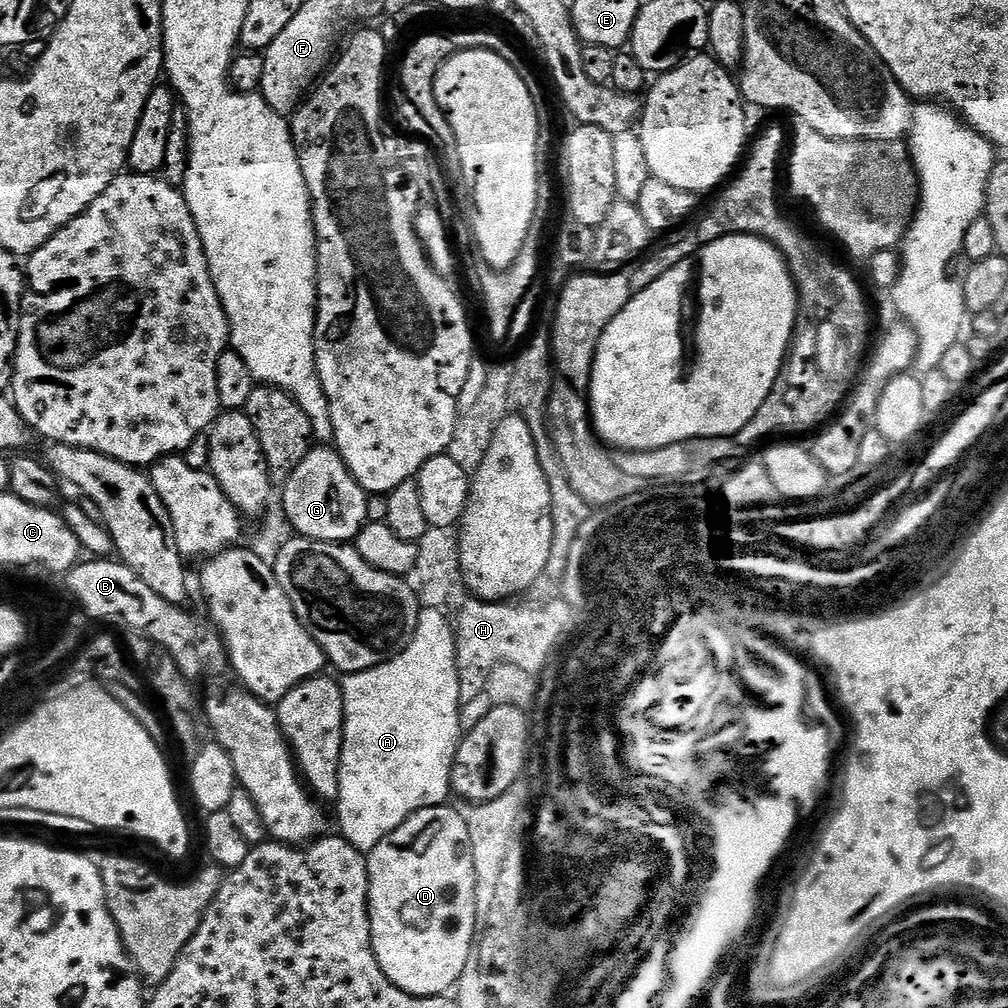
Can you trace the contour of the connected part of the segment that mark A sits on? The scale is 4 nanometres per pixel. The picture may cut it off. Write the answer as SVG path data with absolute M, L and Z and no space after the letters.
M423 607L419 614L415 637L402 654L396 655L395 658L387 660L378 667L372 667L368 671L347 673L340 683L344 698L344 741L340 759L340 798L335 801L334 808L336 808L337 818L340 819L339 835L343 836L345 840L349 840L359 852L367 854L374 850L374 846L378 846L378 842L382 842L382 838L386 838L394 830L398 830L398 826L402 826L402 822L406 822L406 818L410 818L410 814L423 808L441 807L447 801L444 799L452 792L452 767L456 761L456 751L460 748L462 739L462 727L460 728L462 701L459 698L455 629L451 619L440 608Z

